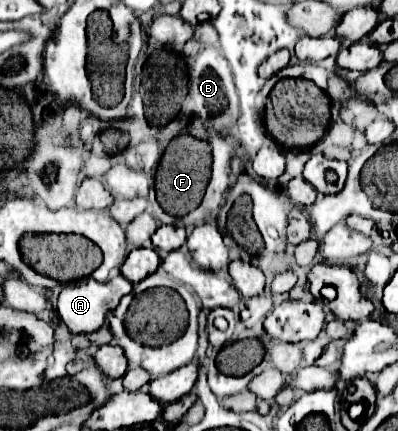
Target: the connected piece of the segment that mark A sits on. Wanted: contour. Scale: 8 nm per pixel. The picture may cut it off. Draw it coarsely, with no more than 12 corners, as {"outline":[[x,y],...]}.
{"outline":[[122,276],[70,282],[58,296],[72,334],[94,332],[132,290]]}

